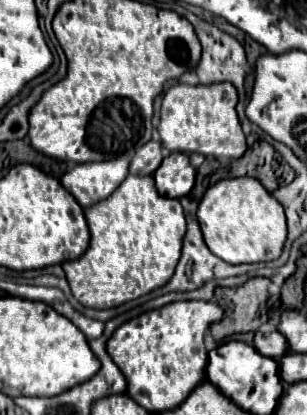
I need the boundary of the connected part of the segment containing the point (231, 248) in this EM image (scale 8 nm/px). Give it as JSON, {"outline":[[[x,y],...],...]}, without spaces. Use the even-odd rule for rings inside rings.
{"outline":[[[252,177],[222,179],[212,185],[200,201],[198,221],[208,249],[230,265],[278,259],[286,241],[286,217],[282,205]]]}

